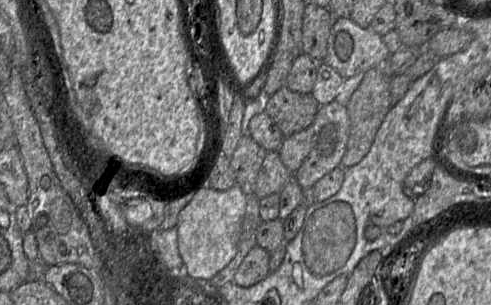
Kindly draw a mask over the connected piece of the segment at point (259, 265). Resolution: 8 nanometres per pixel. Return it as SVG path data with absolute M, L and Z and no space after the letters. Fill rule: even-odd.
M255 245L243 259L234 276L234 282L241 287L250 287L269 275L270 253Z

